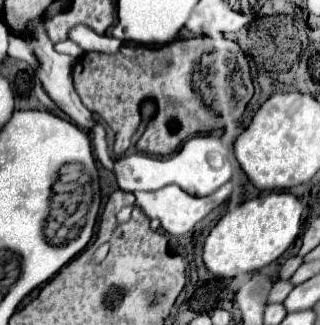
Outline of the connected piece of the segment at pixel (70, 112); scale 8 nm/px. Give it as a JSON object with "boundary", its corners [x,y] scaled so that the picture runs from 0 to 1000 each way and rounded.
{"boundary":[[[116,62],[116,68],[103,68],[103,98],[97,98],[97,142],[103,142],[103,154],[109,154],[109,172],[122,178],[122,240],[128,240],[128,252],[134,252],[134,265],[141,265],[141,277],[147,277],[147,289],[172,308],[172,320],[241,382],[241,388],[253,388],[253,394],[266,394],[266,400],[284,400],[291,394],[291,382],[297,382],[297,369],[291,369],[291,351],[259,326],[259,314],[247,308],[247,295],[241,295],[241,283],[234,283],[234,271],[228,271],[228,246],[222,246],[222,234],[216,234],[216,222],[228,222],[228,197],[234,197],[234,178],[228,172],[209,172],[209,166],[184,166],[184,160],[172,160],[172,148],[166,148],[166,129],[147,117],[147,105],[141,105],[141,86],[134,86],[134,74]]]}

